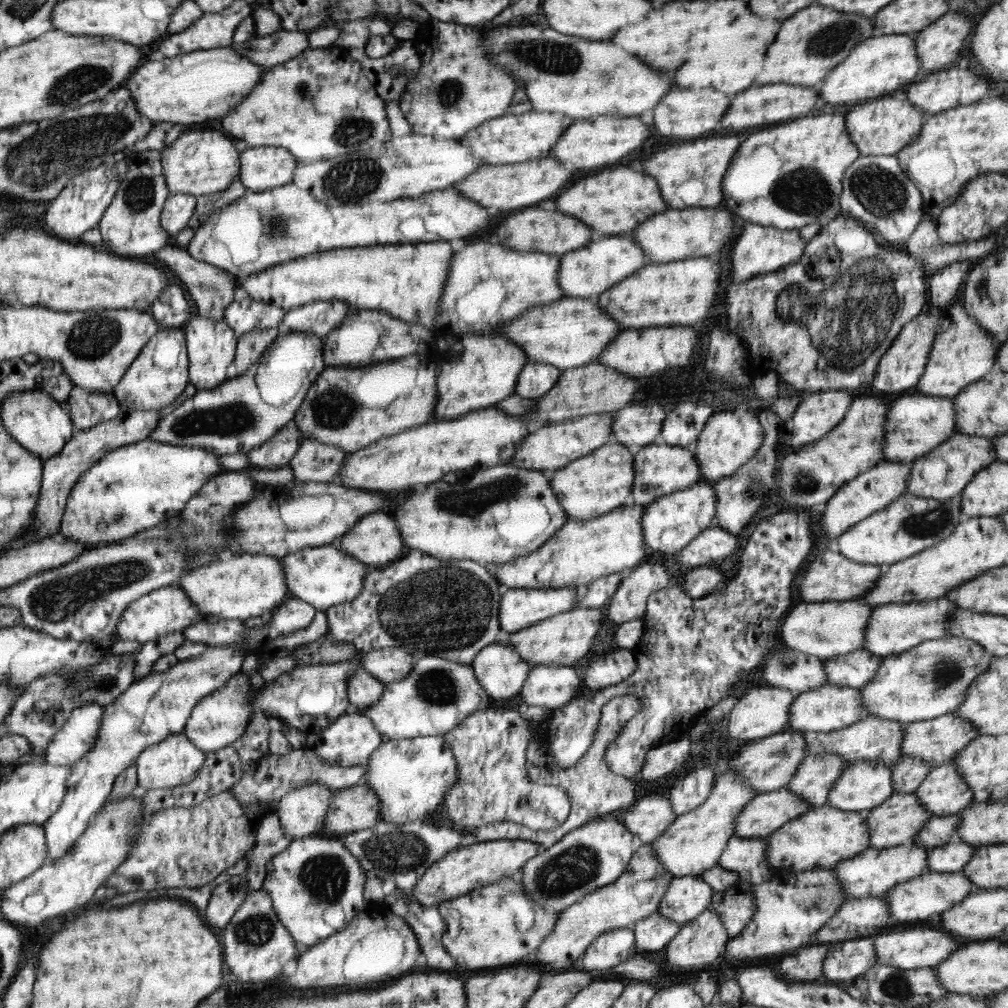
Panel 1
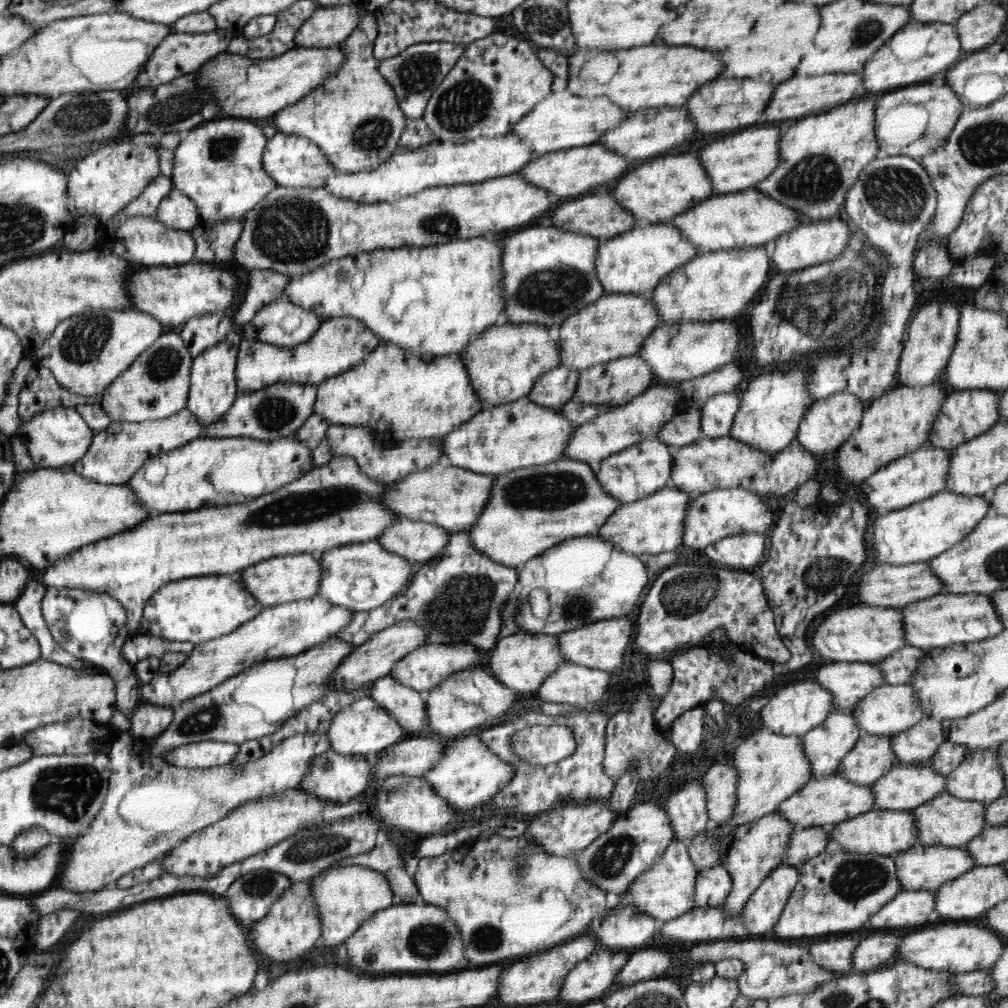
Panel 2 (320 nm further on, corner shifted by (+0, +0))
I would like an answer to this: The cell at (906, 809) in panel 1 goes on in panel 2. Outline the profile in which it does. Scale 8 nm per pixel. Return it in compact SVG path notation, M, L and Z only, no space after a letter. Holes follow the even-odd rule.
M946 791L910 812L915 818L918 842L924 846L964 848L976 839L986 826L986 804L960 800Z

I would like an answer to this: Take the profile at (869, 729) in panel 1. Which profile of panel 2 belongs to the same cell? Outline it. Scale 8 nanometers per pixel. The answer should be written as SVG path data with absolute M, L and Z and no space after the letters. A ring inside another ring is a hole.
M927 717L910 730L894 734L891 743L897 763L930 762L939 745L945 741L942 721L940 717Z

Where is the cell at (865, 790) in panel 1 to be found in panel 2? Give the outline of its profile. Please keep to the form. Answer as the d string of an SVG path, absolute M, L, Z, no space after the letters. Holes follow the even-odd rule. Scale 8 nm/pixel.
M897 763L882 776L882 779L870 785L874 796L874 808L882 811L910 811L928 800L946 791L946 777L940 776L936 770L932 770L928 763L903 764Z

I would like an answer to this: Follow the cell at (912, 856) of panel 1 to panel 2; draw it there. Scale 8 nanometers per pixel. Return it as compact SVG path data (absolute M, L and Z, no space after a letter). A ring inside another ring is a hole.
M918 844L892 855L897 866L897 877L904 891L936 891L945 882L958 878L975 867L971 854L960 847L936 847Z

